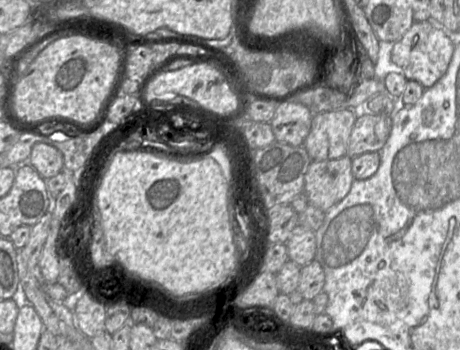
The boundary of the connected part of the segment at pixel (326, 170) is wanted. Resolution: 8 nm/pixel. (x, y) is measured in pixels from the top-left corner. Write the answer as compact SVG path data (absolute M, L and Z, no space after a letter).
M352 158L312 161L304 177L304 193L309 204L323 212L343 200L354 181Z

